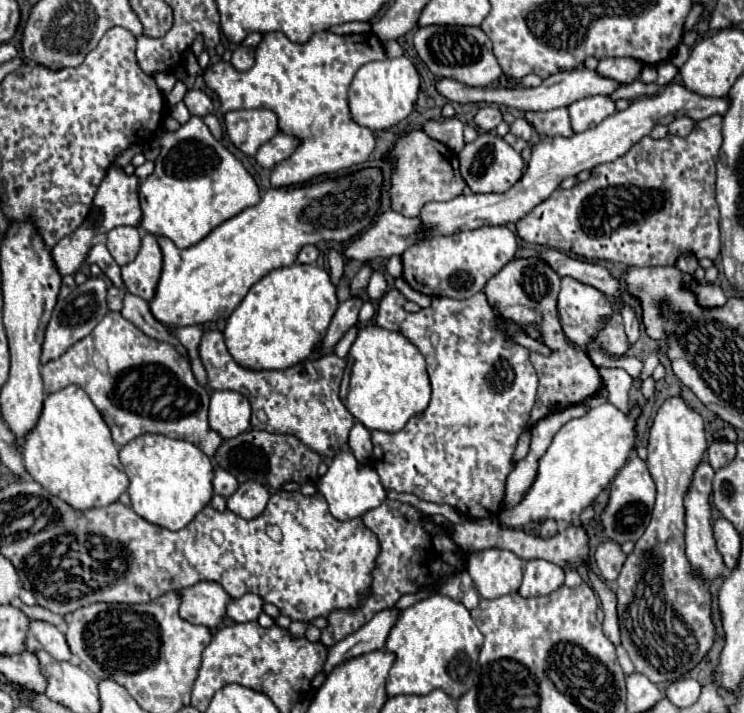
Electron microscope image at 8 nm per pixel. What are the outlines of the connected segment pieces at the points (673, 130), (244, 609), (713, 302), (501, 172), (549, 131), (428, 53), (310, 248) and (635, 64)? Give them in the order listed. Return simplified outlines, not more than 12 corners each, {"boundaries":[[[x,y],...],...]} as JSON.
{"boundaries":[[[679,117],[669,123],[669,133],[685,137],[695,127],[689,117]],[[247,593],[227,605],[237,623],[257,621],[261,597]],[[719,283],[695,285],[703,307],[719,307],[727,301]],[[495,133],[459,153],[473,193],[505,193],[521,179],[523,157]],[[567,109],[529,111],[525,119],[545,137],[573,135]],[[419,27],[437,77],[491,85],[503,75],[481,27]],[[305,245],[297,253],[297,263],[315,263],[319,249]],[[601,59],[599,75],[621,85],[637,81],[637,59]]]}

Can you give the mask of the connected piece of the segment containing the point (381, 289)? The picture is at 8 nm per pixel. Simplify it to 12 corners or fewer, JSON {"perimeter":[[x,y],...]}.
{"perimeter":[[372,271],[367,287],[370,301],[380,300],[387,282],[379,271]]}

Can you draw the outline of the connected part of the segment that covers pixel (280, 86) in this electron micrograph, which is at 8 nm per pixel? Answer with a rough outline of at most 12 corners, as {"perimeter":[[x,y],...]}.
{"perimeter":[[265,33],[249,71],[203,79],[222,115],[265,107],[301,139],[273,187],[365,163],[371,129],[351,121],[357,69],[381,41]]}

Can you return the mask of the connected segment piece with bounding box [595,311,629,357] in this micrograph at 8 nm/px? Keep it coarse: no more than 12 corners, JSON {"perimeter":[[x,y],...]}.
{"perimeter":[[615,311],[595,339],[613,357],[625,355],[621,313]]}

